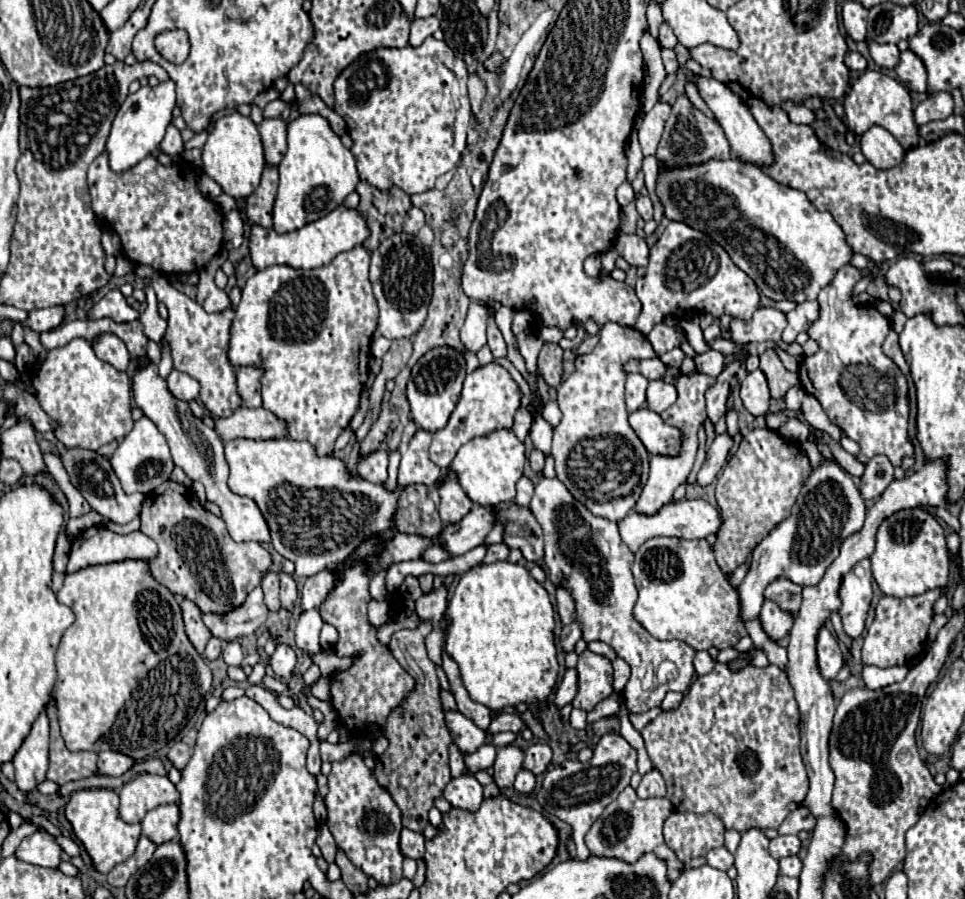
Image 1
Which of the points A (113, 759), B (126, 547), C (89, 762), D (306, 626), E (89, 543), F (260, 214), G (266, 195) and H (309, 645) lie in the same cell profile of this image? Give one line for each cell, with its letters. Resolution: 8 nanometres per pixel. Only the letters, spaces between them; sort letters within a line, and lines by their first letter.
A
B E
C
D H
F G

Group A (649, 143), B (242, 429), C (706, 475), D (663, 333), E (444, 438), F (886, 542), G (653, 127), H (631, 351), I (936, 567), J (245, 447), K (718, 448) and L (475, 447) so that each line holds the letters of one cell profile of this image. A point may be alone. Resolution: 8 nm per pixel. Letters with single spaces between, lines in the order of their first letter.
A G
B
C K
D
E
F I
H
J
L

